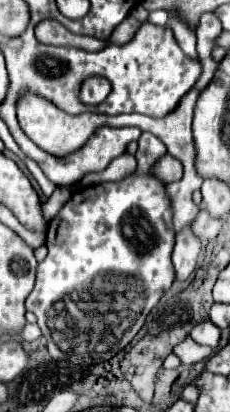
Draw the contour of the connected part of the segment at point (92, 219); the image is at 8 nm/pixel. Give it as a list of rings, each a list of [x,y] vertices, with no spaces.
[[[143,132],[139,138],[139,148],[137,148],[137,168],[133,174],[129,174],[127,178],[123,178],[121,182],[103,182],[97,186],[85,186],[73,192],[73,196],[63,204],[63,208],[59,210],[59,214],[53,218],[53,224],[57,226],[55,234],[47,236],[47,248],[49,254],[47,258],[39,264],[37,268],[37,284],[33,288],[33,292],[27,298],[27,310],[33,312],[37,316],[37,324],[47,340],[47,350],[55,360],[73,360],[77,364],[99,364],[105,360],[111,360],[119,350],[123,350],[133,338],[135,334],[141,330],[141,326],[145,324],[147,314],[151,312],[151,308],[159,302],[159,298],[163,296],[165,290],[171,288],[173,280],[175,280],[175,270],[173,270],[173,262],[171,262],[171,252],[173,252],[173,244],[175,244],[175,230],[173,230],[173,208],[171,208],[171,200],[165,192],[165,182],[161,182],[151,170],[153,166],[159,162],[159,158],[163,158],[167,154],[165,144],[149,134]]]

